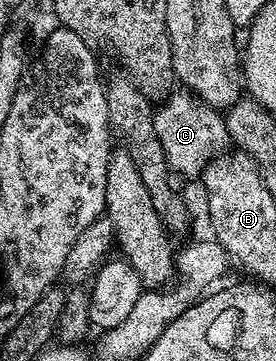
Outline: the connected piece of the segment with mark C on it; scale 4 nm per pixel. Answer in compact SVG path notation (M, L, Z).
M169 92L163 98L165 101L155 106L154 131L158 131L158 139L162 139L162 151L166 151L169 170L173 174L181 173L184 177L199 178L204 167L220 152L229 148L228 128L223 116L209 105L203 104L195 93L179 92Z

